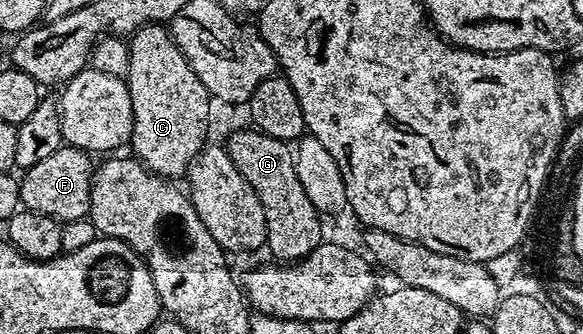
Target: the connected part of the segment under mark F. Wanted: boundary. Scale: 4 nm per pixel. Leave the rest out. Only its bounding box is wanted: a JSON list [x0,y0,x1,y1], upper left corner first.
[20,145,94,224]

